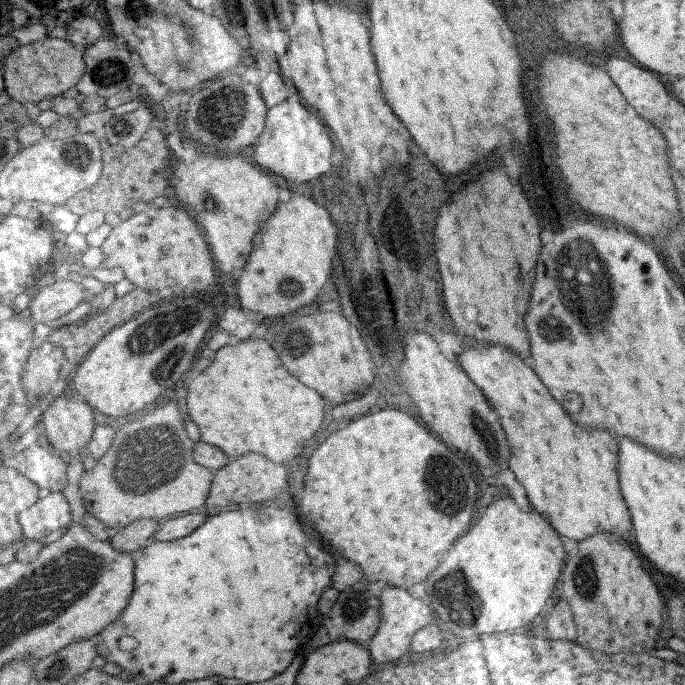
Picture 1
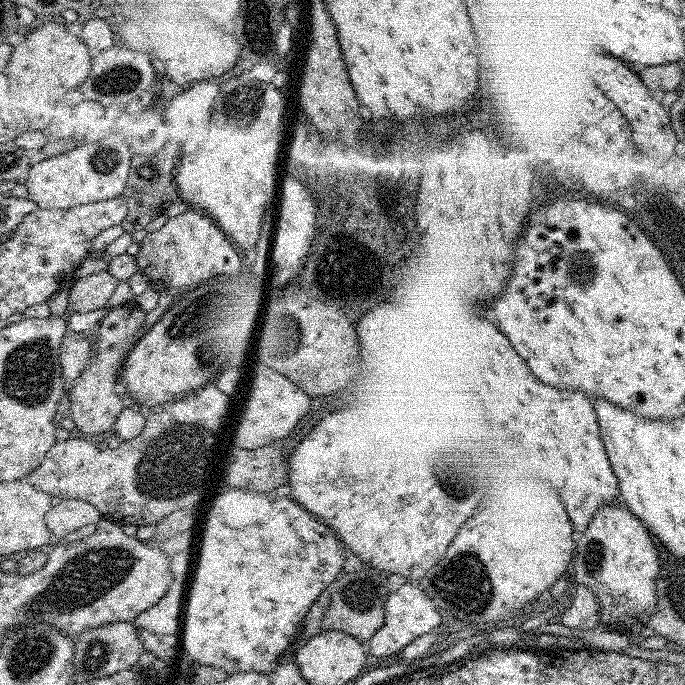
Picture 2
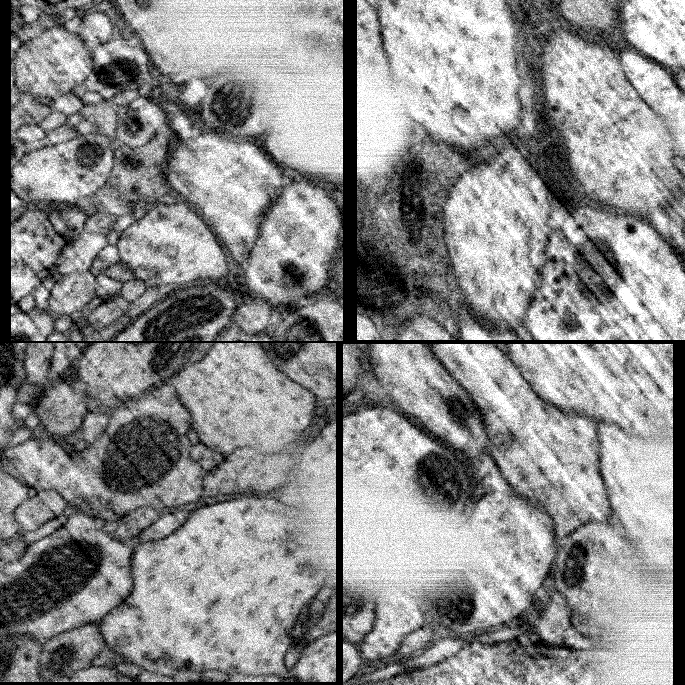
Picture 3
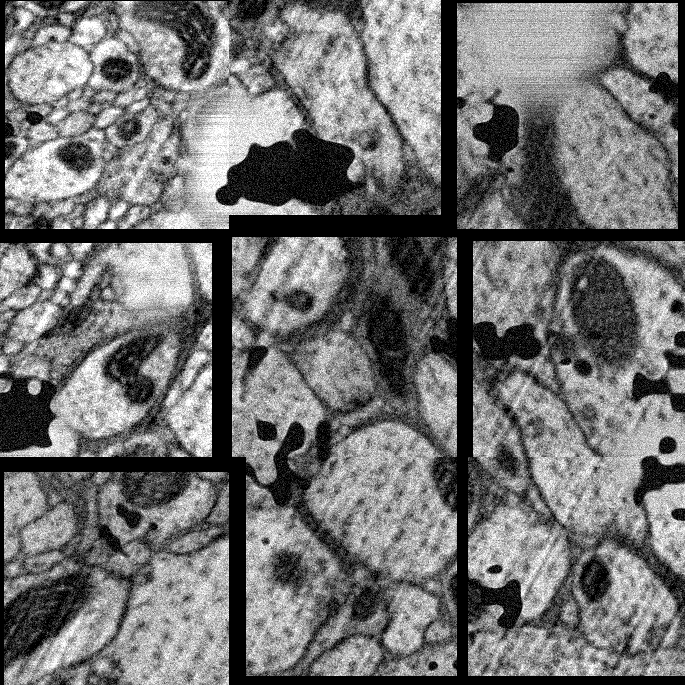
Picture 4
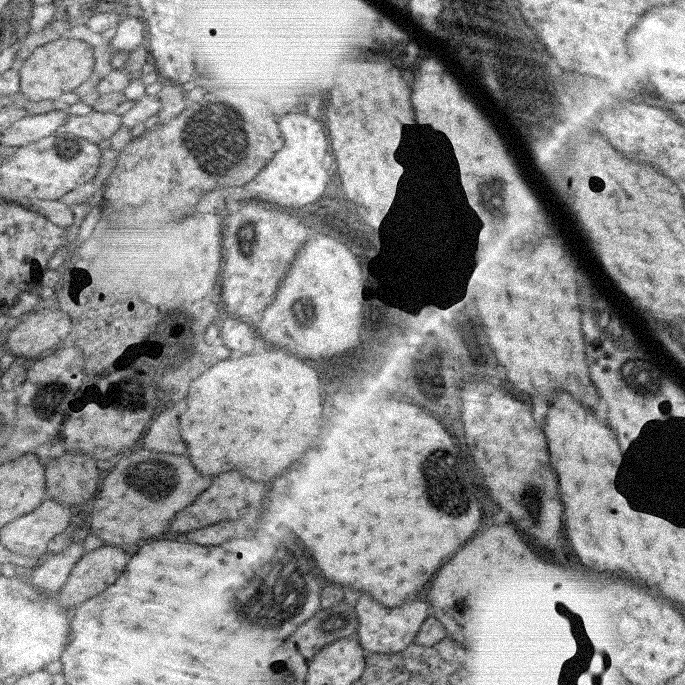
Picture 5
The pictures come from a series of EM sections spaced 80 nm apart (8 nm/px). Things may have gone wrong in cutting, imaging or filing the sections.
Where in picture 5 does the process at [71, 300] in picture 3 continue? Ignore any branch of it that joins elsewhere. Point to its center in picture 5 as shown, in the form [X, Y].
[34, 337]

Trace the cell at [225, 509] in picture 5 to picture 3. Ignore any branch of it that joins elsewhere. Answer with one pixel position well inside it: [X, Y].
[247, 470]

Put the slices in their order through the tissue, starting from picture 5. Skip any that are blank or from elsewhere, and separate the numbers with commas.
5, 4, 1, 3, 2

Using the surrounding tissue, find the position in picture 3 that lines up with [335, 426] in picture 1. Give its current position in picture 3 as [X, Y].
[328, 422]

